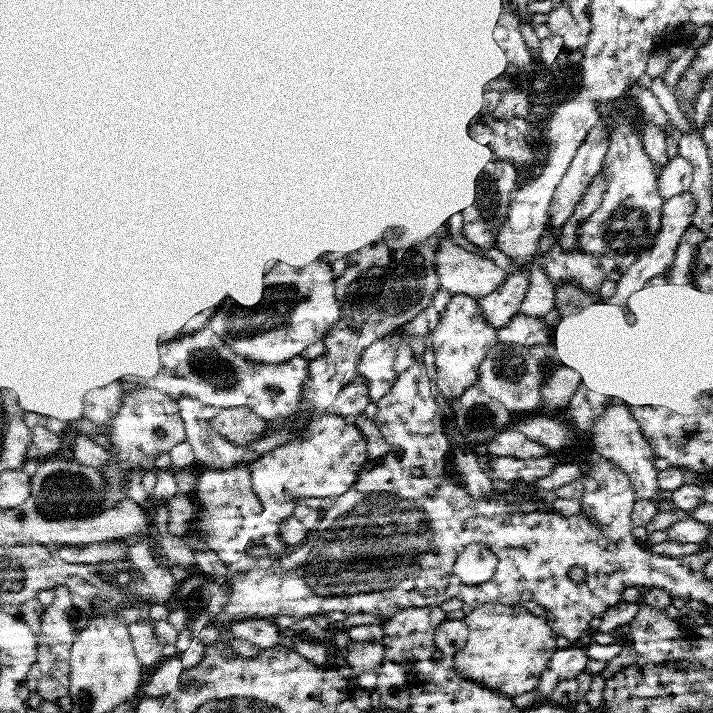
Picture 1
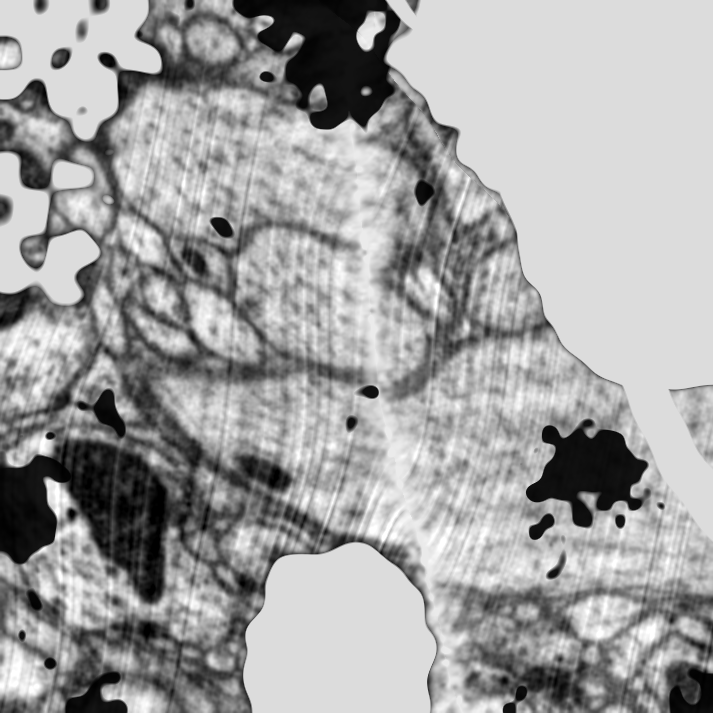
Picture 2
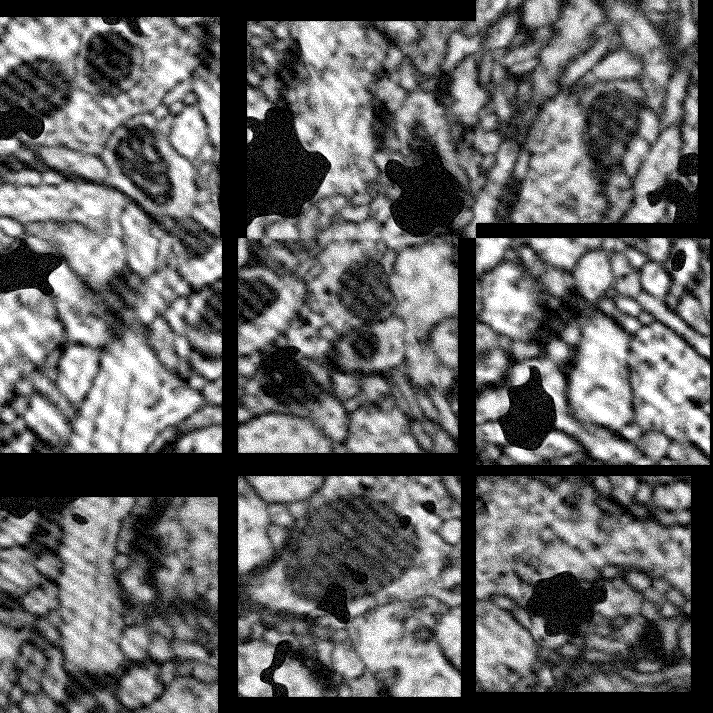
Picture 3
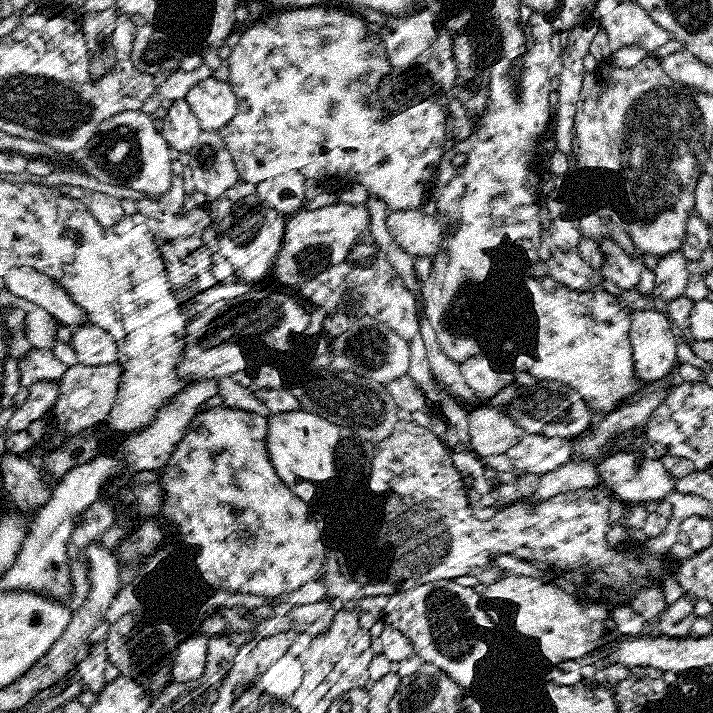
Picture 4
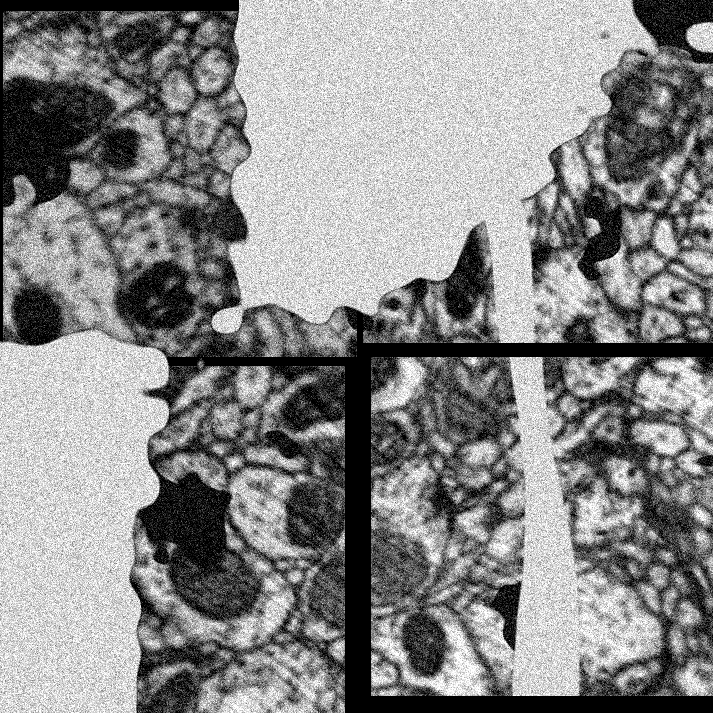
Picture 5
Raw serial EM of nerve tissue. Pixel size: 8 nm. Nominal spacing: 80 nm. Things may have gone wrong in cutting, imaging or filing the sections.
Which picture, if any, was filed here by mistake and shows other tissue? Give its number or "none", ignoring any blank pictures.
2

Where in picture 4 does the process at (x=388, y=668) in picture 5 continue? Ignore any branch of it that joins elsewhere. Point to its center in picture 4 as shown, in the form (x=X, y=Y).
(x=396, y=646)

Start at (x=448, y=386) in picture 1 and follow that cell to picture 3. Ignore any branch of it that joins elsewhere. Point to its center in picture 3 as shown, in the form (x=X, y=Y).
(x=426, y=284)

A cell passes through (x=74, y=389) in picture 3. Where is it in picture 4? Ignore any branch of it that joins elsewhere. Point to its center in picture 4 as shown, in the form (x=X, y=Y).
(x=96, y=348)

